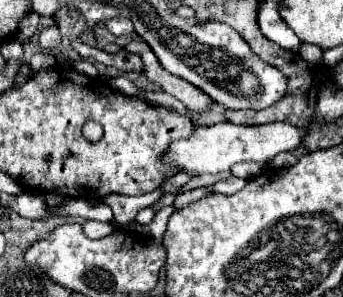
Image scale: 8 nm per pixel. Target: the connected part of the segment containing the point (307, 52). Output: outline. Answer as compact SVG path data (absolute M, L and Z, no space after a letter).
M302 43L300 45L300 57L310 61L310 63L318 63L322 59L322 49L318 45L310 45L310 43Z

